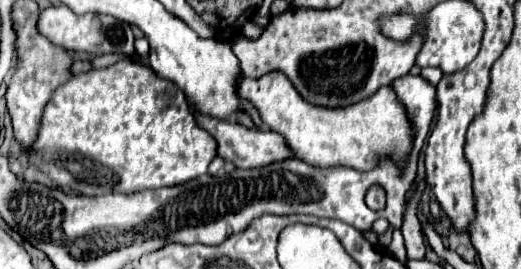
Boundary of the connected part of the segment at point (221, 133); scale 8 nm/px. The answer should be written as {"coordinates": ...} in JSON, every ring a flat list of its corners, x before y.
{"coordinates":[[195,116,197,124,205,130,209,130,217,142,219,142,219,156,233,162,237,168,263,168,273,162,281,162,287,158,293,158,295,154,291,148,287,148,287,142,281,134,271,132,271,130,257,130,257,128,245,128,243,124,229,122,229,120,215,120,211,116]]}

